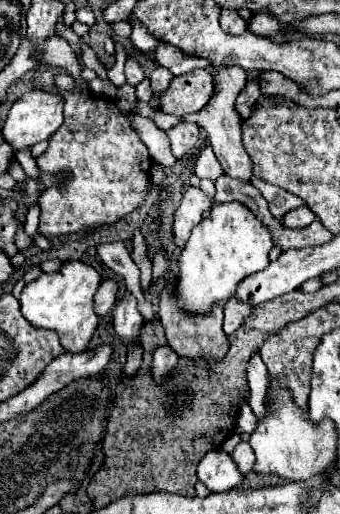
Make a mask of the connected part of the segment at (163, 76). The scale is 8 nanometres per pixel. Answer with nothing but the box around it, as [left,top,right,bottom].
[150,67,174,109]

